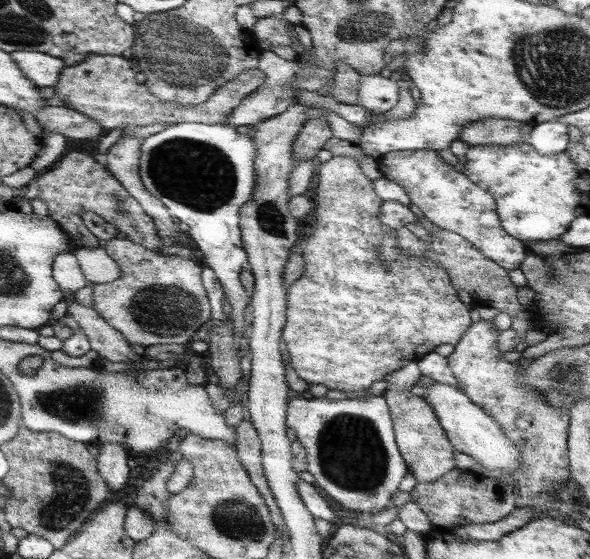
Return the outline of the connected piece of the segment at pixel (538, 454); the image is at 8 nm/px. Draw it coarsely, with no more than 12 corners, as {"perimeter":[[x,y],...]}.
{"perimeter":[[492,320],[471,323],[447,360],[458,386],[520,452],[517,507],[455,528],[496,541],[573,481],[567,409],[522,383]]}

